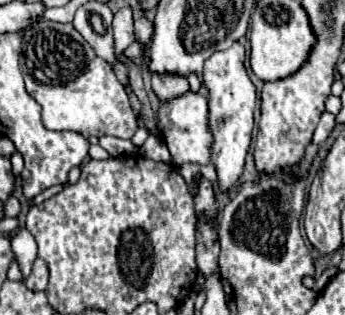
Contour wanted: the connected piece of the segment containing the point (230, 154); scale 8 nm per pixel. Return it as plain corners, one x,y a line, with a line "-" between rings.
235,42
231,48
223,52
215,52
205,62
203,80
209,88
209,128
215,136
215,142
211,148
211,162
217,168
219,188
227,194
233,186
237,186
239,176
243,174
243,164
245,164
249,142
251,142
251,130
253,130
253,110
257,102
255,86
245,68
243,44

